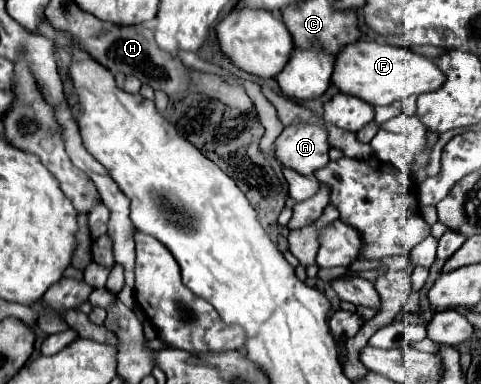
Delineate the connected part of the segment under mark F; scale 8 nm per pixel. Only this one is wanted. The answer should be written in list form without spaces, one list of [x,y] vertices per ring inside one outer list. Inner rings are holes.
[[[357,41],[347,45],[347,49],[337,55],[333,77],[333,83],[339,87],[339,91],[361,97],[375,107],[391,105],[393,101],[403,101],[411,95],[437,91],[443,87],[443,81],[447,81],[445,73],[439,71],[439,67],[431,59],[411,49],[377,41]]]

